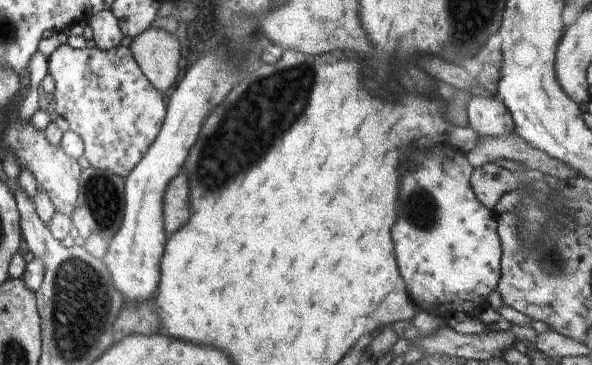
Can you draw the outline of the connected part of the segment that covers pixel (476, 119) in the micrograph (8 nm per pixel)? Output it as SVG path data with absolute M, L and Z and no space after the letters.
M473 95L466 104L470 126L481 136L506 138L515 132L512 113L495 97Z

